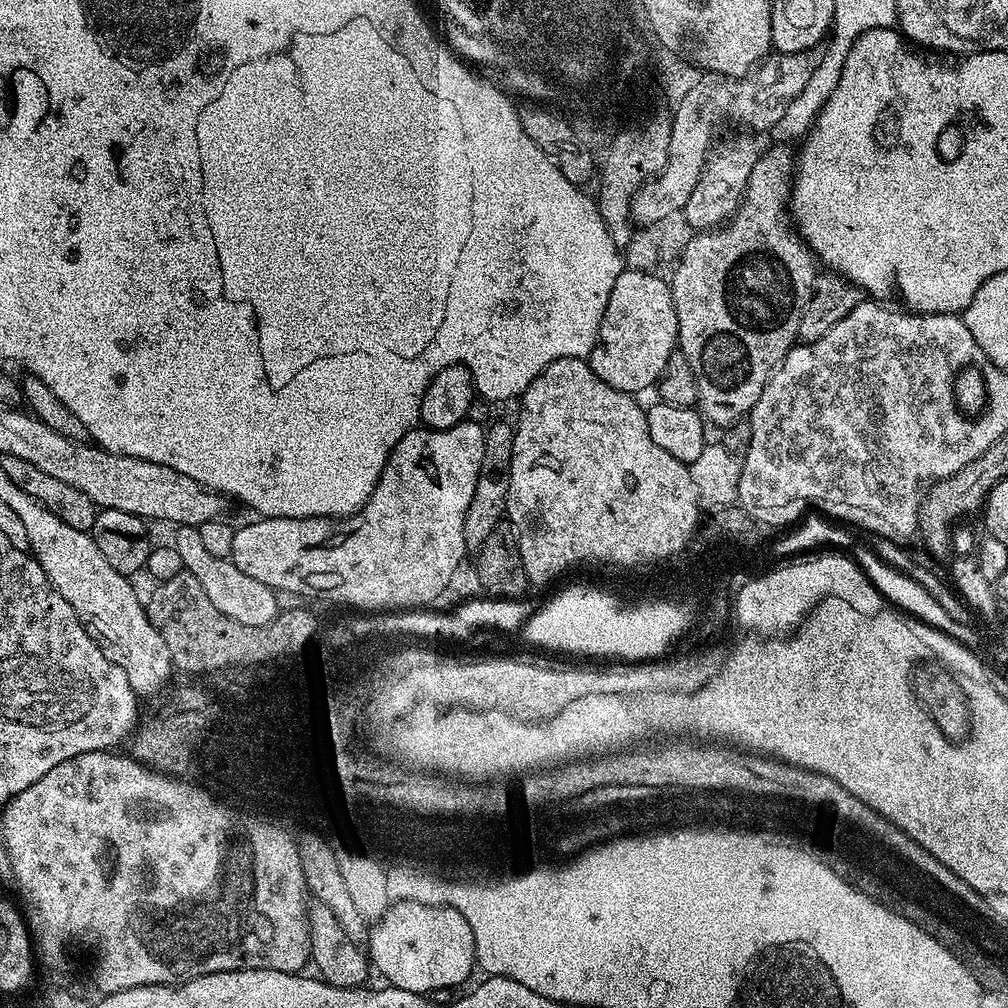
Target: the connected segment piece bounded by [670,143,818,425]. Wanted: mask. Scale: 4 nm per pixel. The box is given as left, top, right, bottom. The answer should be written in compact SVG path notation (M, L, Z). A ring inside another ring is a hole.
M773 143L771 147L769 152L761 151L757 155L736 215L719 228L700 230L692 237L689 235L679 249L680 261L670 275L672 301L678 314L678 348L684 353L686 362L690 362L690 370L694 370L694 382L698 382L698 408L709 425L732 424L751 413L766 382L772 377L772 371L797 343L796 327L800 325L800 315L802 310L806 310L816 288L818 261L812 249L800 239L790 215L794 152L788 144ZM752 252L760 252L760 256L764 256L764 268L752 268ZM740 256L748 256L748 260L744 260L744 268L740 268ZM732 280L736 280L736 284L740 284L740 280L748 280L744 288L748 288L752 296L756 296L756 284L760 284L760 300L764 300L764 304L760 304L760 312L756 312L756 300L748 300L748 328L744 328L744 336L736 336L736 340L744 344L740 352L748 352L744 360L732 360L732 324L728 324L728 312L732 312L732 292L736 292L736 288L732 288ZM752 316L768 316L768 320L752 320ZM752 324L760 324L760 328L752 332ZM772 324L788 324L788 328L772 328Z

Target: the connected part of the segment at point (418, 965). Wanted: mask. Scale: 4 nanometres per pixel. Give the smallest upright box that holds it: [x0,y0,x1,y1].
[366,898,477,994]

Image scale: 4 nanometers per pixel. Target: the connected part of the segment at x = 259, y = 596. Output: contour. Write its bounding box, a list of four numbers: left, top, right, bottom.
[174,526,278,624]

